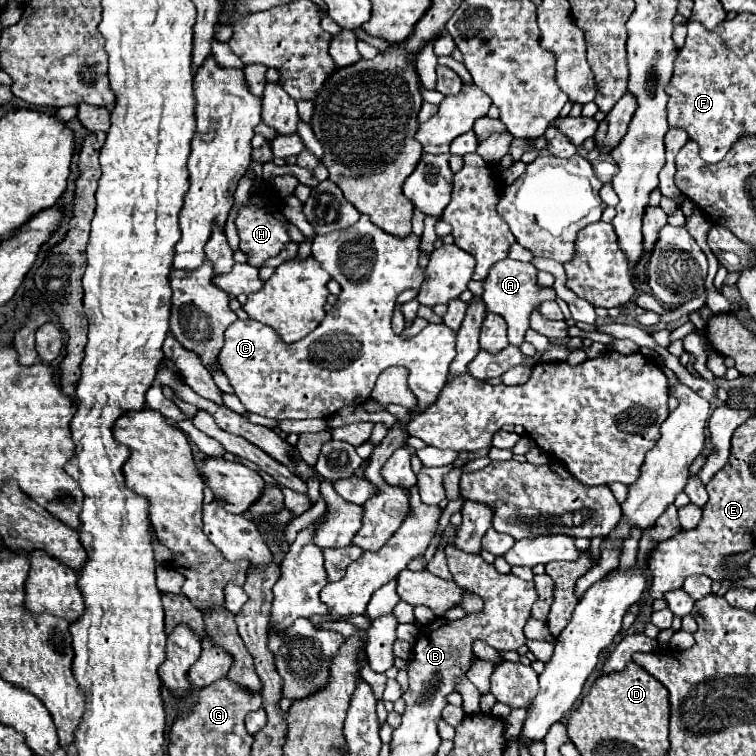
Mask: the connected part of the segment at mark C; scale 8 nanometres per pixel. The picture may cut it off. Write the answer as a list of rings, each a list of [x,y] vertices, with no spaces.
[[[360,215],[360,219],[346,231],[332,231],[324,237],[314,237],[312,255],[322,263],[322,267],[342,285],[342,293],[338,295],[338,303],[326,313],[324,321],[308,333],[304,339],[296,343],[282,343],[276,331],[264,323],[254,319],[238,319],[226,329],[224,347],[220,349],[218,363],[222,373],[228,377],[234,387],[234,395],[242,401],[248,413],[264,415],[270,419],[310,419],[310,417],[330,417],[338,409],[346,405],[364,403],[378,379],[378,375],[392,367],[402,365],[410,371],[408,385],[412,393],[418,397],[418,407],[428,407],[434,403],[446,383],[448,367],[456,357],[456,335],[458,331],[450,331],[443,323],[429,323],[411,341],[404,341],[400,335],[392,331],[390,319],[394,313],[396,297],[408,289],[420,289],[424,279],[424,271],[418,267],[418,245],[420,237],[410,233],[406,237],[390,235],[370,223],[368,215]]]

